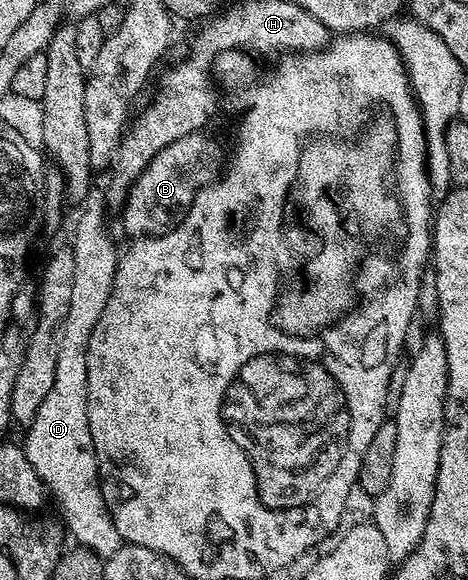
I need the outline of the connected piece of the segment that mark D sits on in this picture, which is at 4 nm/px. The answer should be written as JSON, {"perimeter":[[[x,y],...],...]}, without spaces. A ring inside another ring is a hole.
{"perimeter":[[[93,187],[88,190],[83,201],[79,202],[80,222],[76,225],[76,234],[72,237],[70,248],[74,255],[74,287],[70,287],[70,311],[66,315],[62,326],[62,332],[58,340],[58,371],[54,379],[54,387],[42,399],[42,407],[34,415],[34,419],[27,426],[28,438],[22,441],[22,448],[26,459],[34,463],[34,471],[44,480],[44,488],[56,500],[60,508],[58,514],[63,528],[67,530],[77,546],[84,546],[103,559],[114,555],[121,547],[121,539],[118,527],[112,522],[110,511],[104,502],[104,496],[100,490],[100,460],[96,458],[96,448],[90,435],[90,423],[88,422],[88,372],[86,371],[86,351],[88,340],[102,315],[106,311],[106,303],[110,299],[110,291],[114,287],[114,275],[118,260],[118,248],[112,242],[108,229],[104,226],[104,205],[106,206],[106,193],[102,188]]]}

